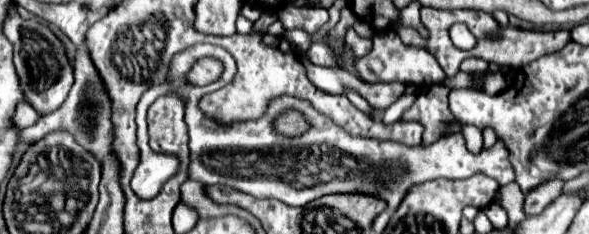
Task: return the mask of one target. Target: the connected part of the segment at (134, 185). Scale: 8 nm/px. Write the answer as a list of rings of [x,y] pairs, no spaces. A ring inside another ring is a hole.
[[[197,43],[173,55],[167,81],[149,87],[141,95],[141,101],[137,105],[137,145],[140,150],[140,163],[131,181],[131,189],[141,199],[153,199],[161,191],[161,187],[171,177],[175,177],[179,171],[179,163],[177,163],[179,159],[175,155],[157,153],[150,148],[148,124],[145,121],[145,113],[149,105],[155,101],[155,97],[171,89],[181,93],[187,99],[185,123],[189,127],[189,139],[191,139],[191,179],[201,181],[205,185],[221,183],[221,185],[235,187],[243,193],[249,193],[253,197],[271,197],[271,199],[279,199],[295,207],[303,207],[309,201],[319,199],[323,195],[359,193],[359,195],[371,195],[371,197],[383,199],[387,203],[387,211],[393,213],[401,205],[401,201],[405,199],[407,191],[413,185],[421,185],[425,181],[433,181],[439,177],[467,179],[467,177],[473,177],[475,173],[481,173],[481,175],[495,179],[499,185],[507,185],[515,181],[515,171],[513,171],[513,165],[509,163],[509,153],[501,139],[497,139],[497,143],[491,149],[483,149],[481,153],[475,155],[467,149],[463,135],[441,137],[439,141],[431,145],[413,145],[413,147],[399,143],[399,141],[379,141],[379,139],[357,137],[357,135],[347,133],[339,125],[335,125],[329,117],[317,113],[309,101],[303,101],[291,95],[281,95],[281,97],[271,99],[265,115],[255,121],[237,121],[231,125],[219,123],[207,117],[199,109],[199,100],[206,94],[204,87],[196,88],[185,85],[189,65],[194,65],[204,57],[213,57],[223,61],[224,65],[223,75],[215,83],[213,89],[209,88],[209,91],[220,89],[233,80],[237,67],[231,54],[211,43]],[[285,109],[297,109],[305,113],[313,129],[309,129],[309,133],[305,133],[305,137],[299,137],[299,139],[285,139],[273,133],[271,121],[273,117],[277,117],[277,113],[283,113]]]

